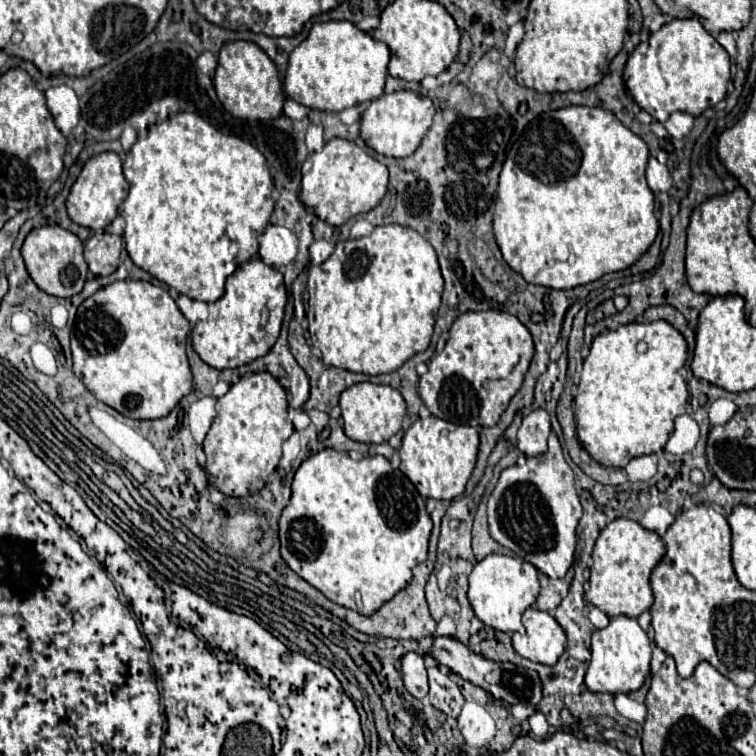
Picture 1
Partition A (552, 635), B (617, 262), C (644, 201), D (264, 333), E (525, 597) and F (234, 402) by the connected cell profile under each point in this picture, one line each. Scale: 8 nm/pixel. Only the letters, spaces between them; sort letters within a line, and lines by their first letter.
A
B C
D
E
F

